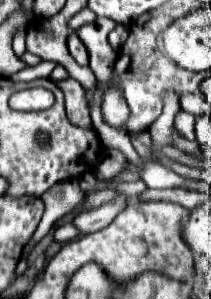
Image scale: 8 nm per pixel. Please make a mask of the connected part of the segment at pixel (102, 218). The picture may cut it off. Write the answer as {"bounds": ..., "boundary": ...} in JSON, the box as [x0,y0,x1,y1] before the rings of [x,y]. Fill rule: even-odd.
{"bounds":[74,192,128,234],"boundary":[[[118,192],[118,196],[114,200],[76,216],[74,218],[74,226],[78,226],[80,232],[84,232],[84,234],[102,230],[104,226],[108,226],[114,220],[114,216],[116,216],[116,212],[120,212],[120,208],[126,208],[126,204],[128,204],[126,194]]]}

